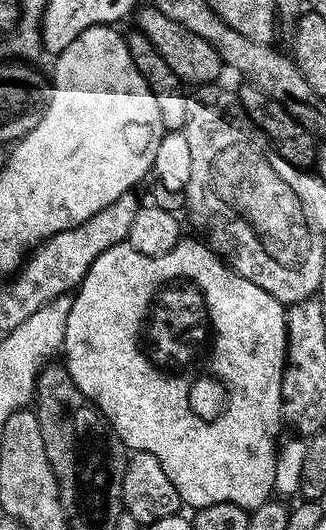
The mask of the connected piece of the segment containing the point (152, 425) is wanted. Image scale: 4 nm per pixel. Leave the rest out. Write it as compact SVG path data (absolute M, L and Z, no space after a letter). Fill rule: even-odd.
M189 236L183 237L168 252L157 254L156 256L148 256L136 252L136 248L132 248L128 244L113 246L104 252L100 252L100 256L96 256L96 260L88 272L84 276L84 280L78 285L76 293L73 295L74 303L72 304L72 312L68 312L68 328L64 336L64 344L62 350L66 359L64 365L70 378L76 384L76 388L80 388L88 401L93 402L97 406L98 411L110 421L110 426L120 436L120 440L131 451L143 450L144 452L152 452L152 456L156 456L156 460L160 460L160 465L164 468L164 473L168 475L168 480L172 480L172 484L176 484L176 492L180 492L183 503L187 507L197 508L207 506L208 504L220 504L221 502L231 502L237 506L243 506L247 512L253 512L256 507L262 506L265 502L271 501L274 494L274 481L276 480L276 456L280 445L280 437L278 433L284 430L284 419L282 417L282 369L286 366L286 311L287 307L283 303L278 302L272 296L268 296L268 292L264 292L264 288L256 288L256 284L252 284L252 280L244 280L244 276L240 276L236 271L230 269L205 241L197 240L193 242ZM200 282L204 282L204 290L206 290L206 298L210 304L210 312L212 312L212 324L210 326L202 326L202 288L200 288L200 314L196 316L196 328L192 328L188 332L188 338L192 338L188 344L178 348L178 340L174 346L162 346L168 354L168 358L140 358L138 348L136 346L136 328L138 328L138 320L142 316L142 310L146 306L146 302L154 296L166 296L172 292L186 292L192 286L200 286ZM218 346L216 358L214 358L214 378L212 380L200 380L200 384L190 384L188 378L194 376L196 372L204 370L210 360L212 360L212 352Z

